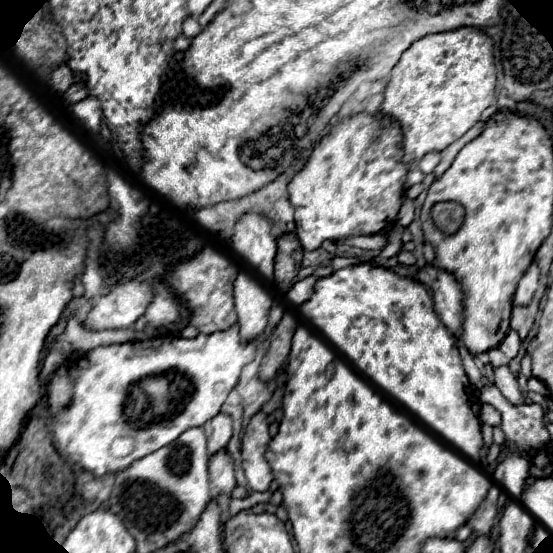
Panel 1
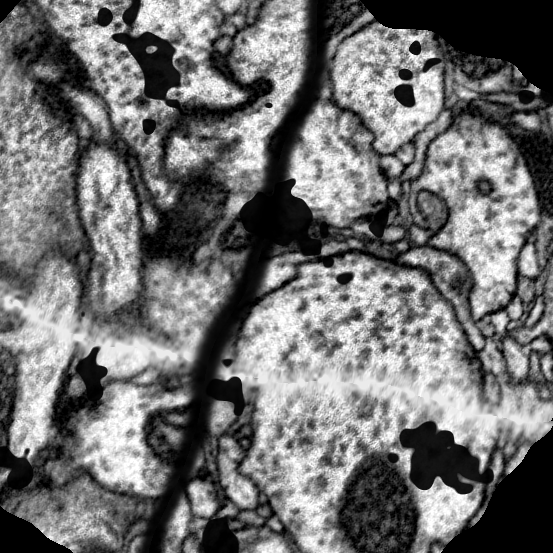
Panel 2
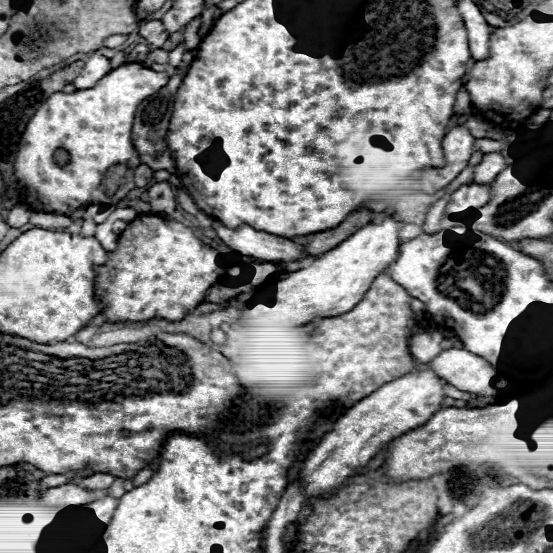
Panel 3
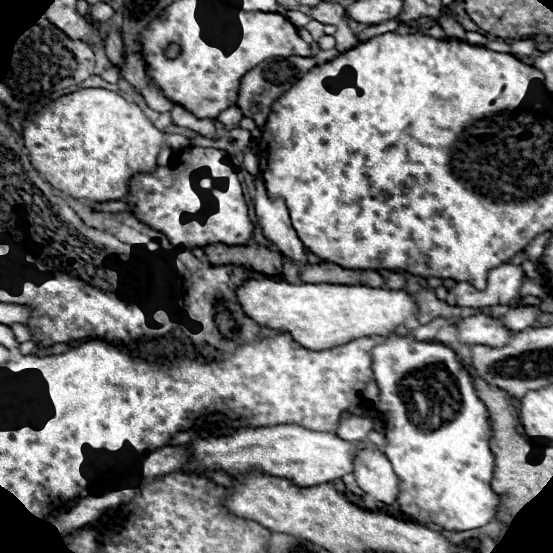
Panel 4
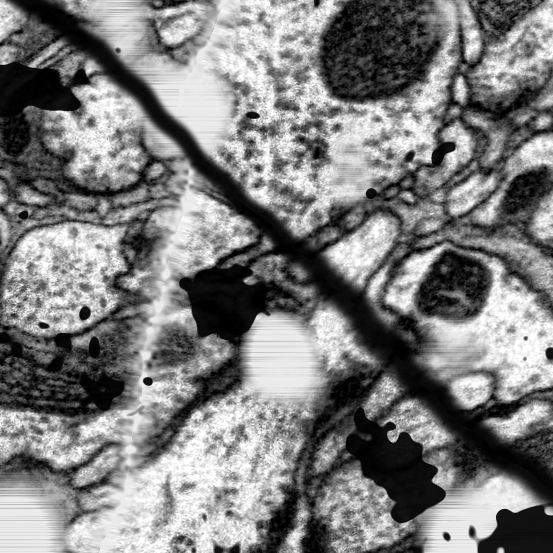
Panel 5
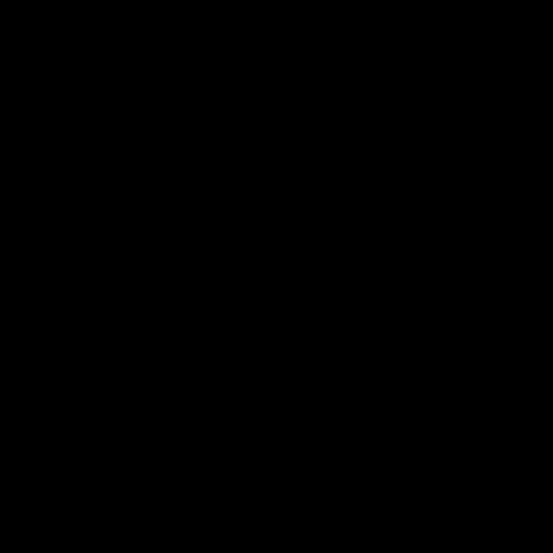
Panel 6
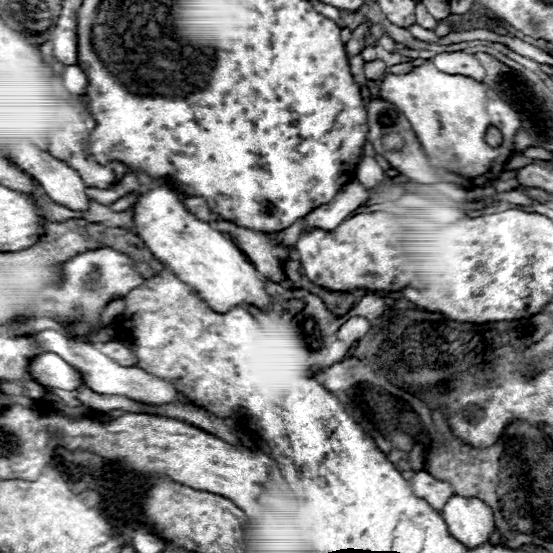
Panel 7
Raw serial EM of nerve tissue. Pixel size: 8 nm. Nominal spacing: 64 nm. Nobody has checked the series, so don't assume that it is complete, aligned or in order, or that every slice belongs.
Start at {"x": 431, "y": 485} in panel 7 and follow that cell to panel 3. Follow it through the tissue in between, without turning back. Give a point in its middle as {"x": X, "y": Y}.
{"x": 73, "y": 496}

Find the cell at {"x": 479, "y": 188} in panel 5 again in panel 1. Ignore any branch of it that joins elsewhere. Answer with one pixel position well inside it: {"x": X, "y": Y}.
{"x": 219, "y": 429}

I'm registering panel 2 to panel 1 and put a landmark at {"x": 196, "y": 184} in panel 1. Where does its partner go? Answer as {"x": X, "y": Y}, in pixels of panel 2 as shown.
{"x": 219, "y": 178}

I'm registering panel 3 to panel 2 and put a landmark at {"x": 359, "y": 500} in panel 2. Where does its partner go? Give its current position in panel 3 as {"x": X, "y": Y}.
{"x": 387, "y": 57}

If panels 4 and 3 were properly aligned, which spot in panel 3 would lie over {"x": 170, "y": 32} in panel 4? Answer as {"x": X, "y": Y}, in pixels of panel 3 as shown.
{"x": 43, "y": 147}

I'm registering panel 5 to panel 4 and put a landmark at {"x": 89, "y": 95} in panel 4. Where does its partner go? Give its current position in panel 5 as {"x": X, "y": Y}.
{"x": 25, "y": 244}

